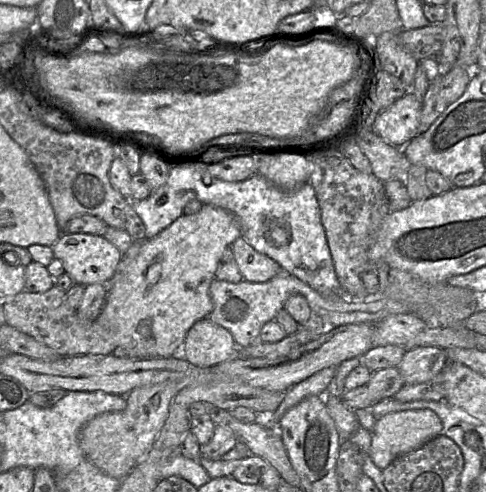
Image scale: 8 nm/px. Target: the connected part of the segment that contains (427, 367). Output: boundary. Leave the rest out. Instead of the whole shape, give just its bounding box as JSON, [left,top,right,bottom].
[398,346,448,385]

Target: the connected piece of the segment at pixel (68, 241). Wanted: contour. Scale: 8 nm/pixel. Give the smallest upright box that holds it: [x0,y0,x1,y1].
[52,233,122,286]

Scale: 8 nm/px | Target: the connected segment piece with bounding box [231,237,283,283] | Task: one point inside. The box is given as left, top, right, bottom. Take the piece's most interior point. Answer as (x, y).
(256, 267)

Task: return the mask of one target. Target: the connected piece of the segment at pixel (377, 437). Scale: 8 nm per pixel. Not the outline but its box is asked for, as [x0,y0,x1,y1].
[370,409,442,470]

